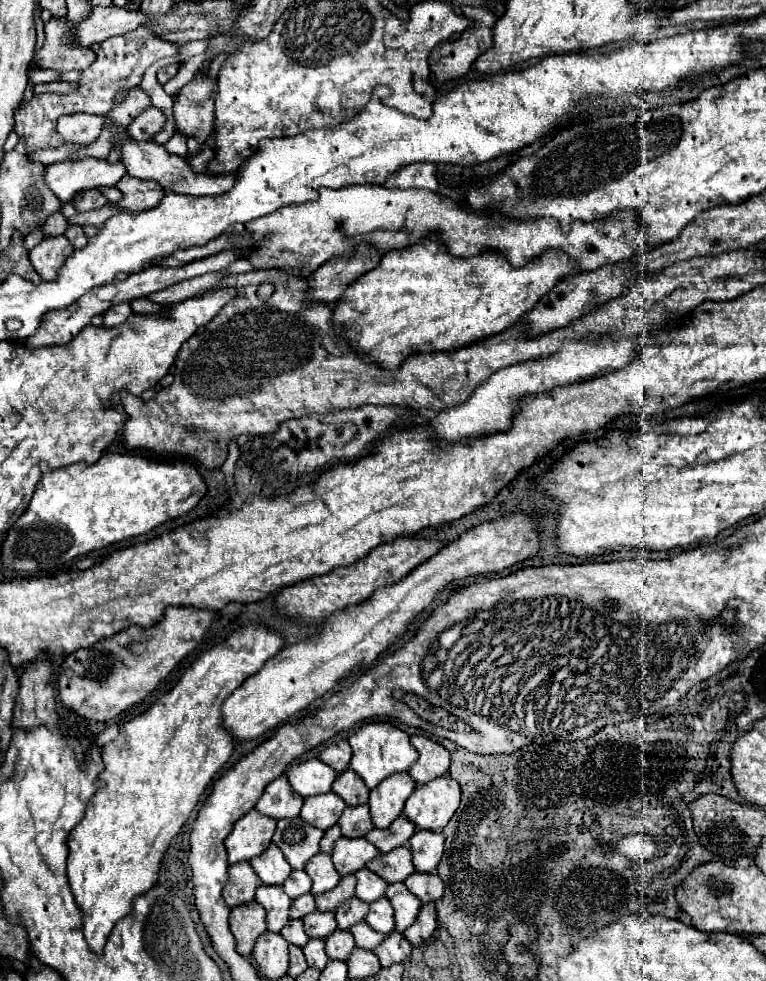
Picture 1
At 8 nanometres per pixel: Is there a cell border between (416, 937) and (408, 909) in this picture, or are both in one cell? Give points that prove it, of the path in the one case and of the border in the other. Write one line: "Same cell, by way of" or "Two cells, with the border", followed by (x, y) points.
Two cells, with the border (404, 934), (404, 931), (416, 921), (416, 917), (420, 914), (423, 904)

